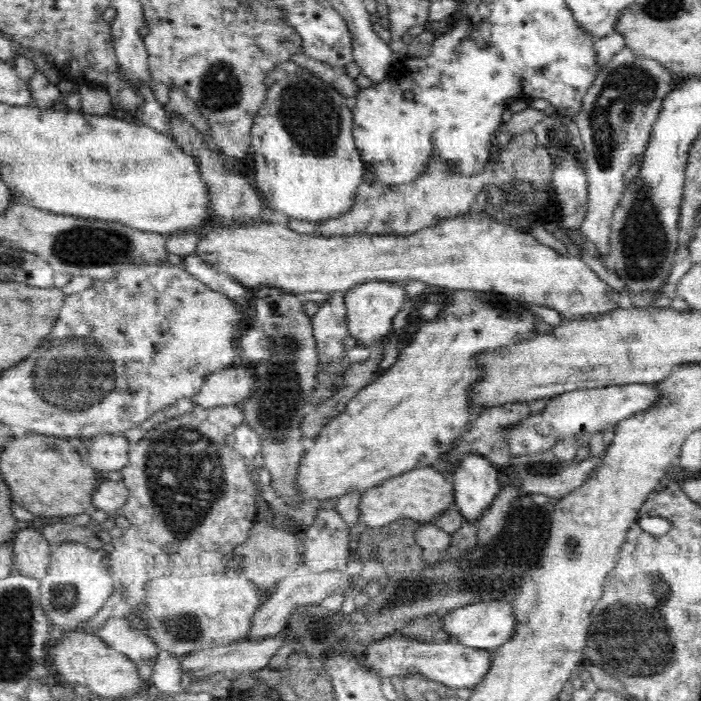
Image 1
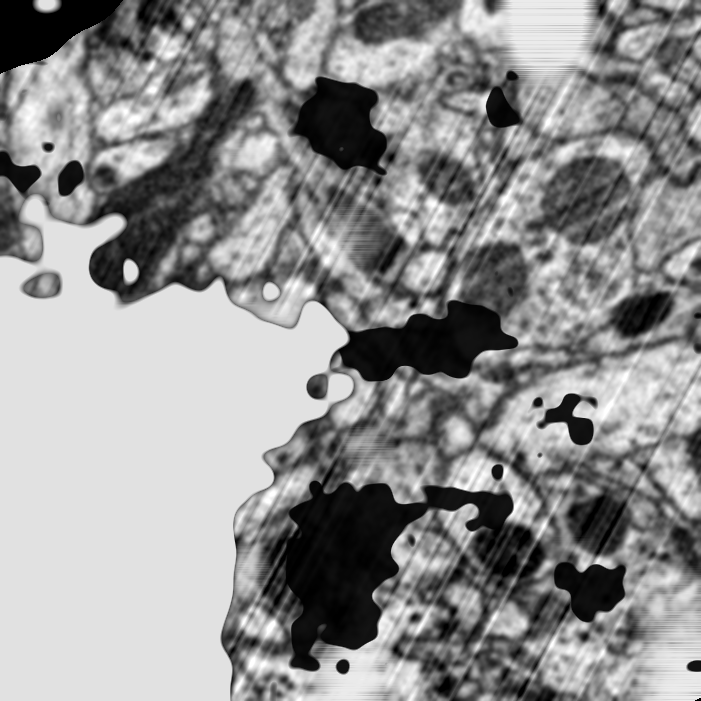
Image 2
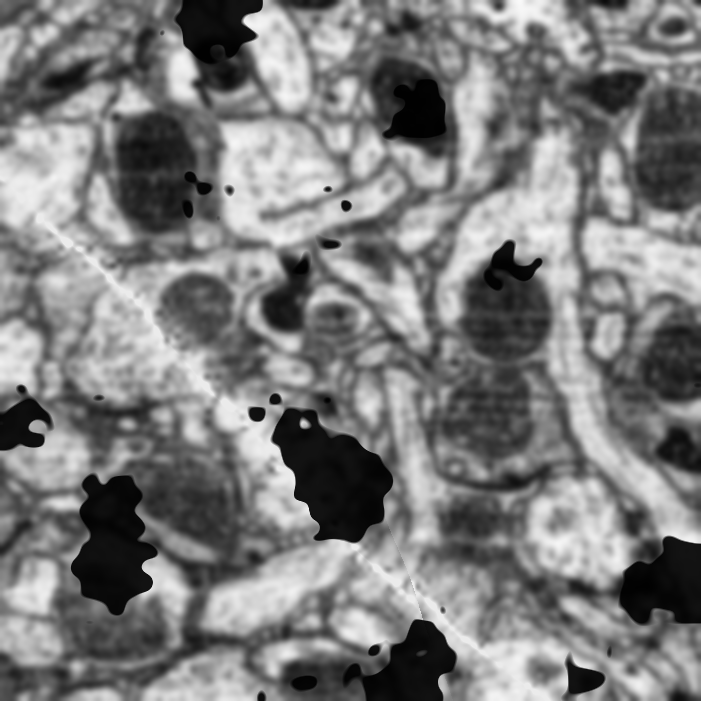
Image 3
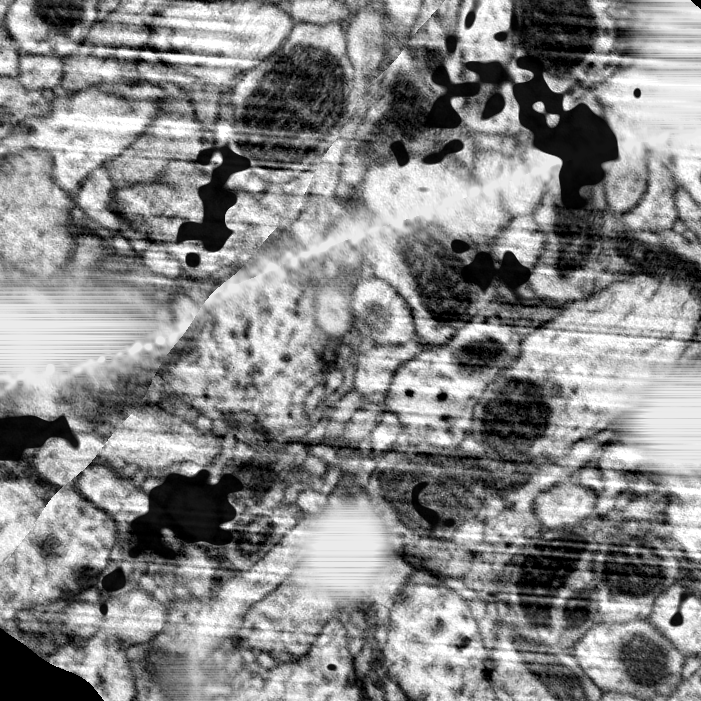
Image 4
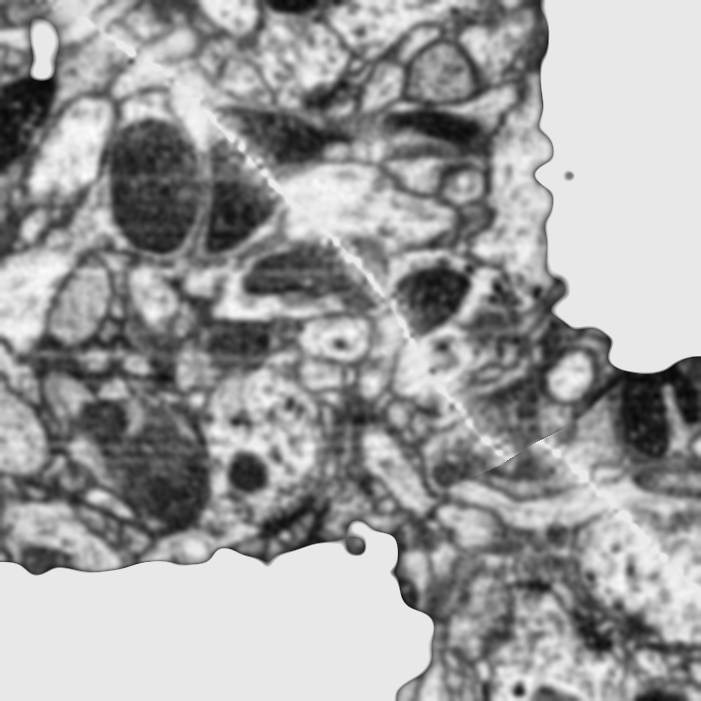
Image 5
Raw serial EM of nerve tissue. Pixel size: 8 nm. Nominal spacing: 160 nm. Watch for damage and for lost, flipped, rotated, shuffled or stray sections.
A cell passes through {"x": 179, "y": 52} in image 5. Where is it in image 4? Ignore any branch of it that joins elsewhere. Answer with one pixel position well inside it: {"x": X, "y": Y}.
{"x": 321, "y": 10}

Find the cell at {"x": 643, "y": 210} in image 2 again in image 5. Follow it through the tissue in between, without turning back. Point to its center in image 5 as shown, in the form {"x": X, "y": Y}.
{"x": 82, "y": 307}

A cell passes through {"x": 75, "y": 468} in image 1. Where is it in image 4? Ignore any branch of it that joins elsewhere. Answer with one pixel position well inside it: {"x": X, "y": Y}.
{"x": 25, "y": 223}

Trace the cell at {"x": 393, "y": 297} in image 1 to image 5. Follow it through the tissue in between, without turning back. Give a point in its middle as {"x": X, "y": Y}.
{"x": 346, "y": 340}

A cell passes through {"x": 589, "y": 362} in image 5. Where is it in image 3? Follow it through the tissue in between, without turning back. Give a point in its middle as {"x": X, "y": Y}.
{"x": 610, "y": 331}

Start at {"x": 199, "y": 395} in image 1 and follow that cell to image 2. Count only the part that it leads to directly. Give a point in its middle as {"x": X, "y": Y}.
{"x": 425, "y": 273}

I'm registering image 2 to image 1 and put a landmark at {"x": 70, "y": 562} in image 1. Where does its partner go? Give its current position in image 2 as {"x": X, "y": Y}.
{"x": 495, "y": 30}

